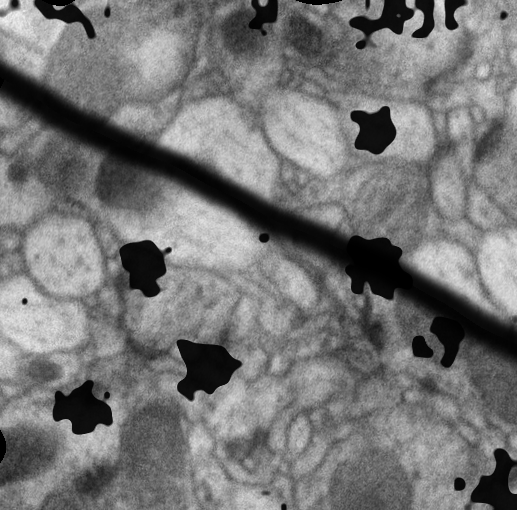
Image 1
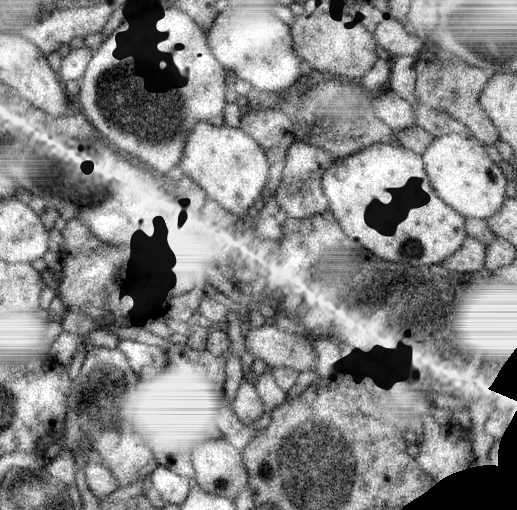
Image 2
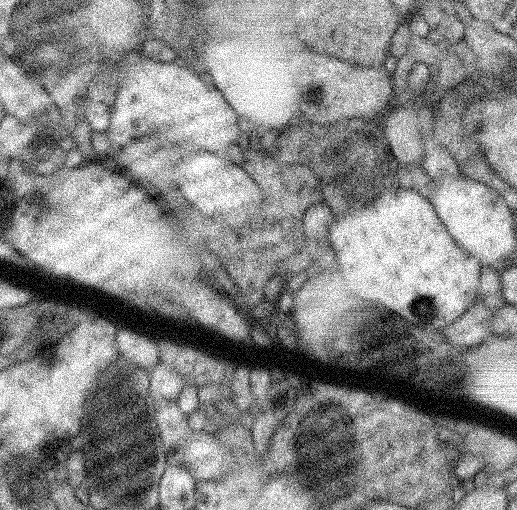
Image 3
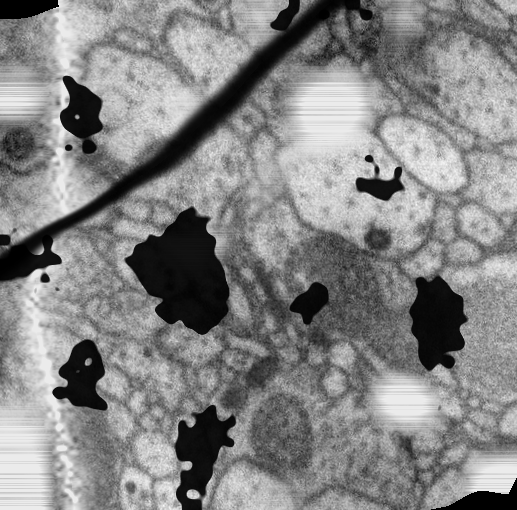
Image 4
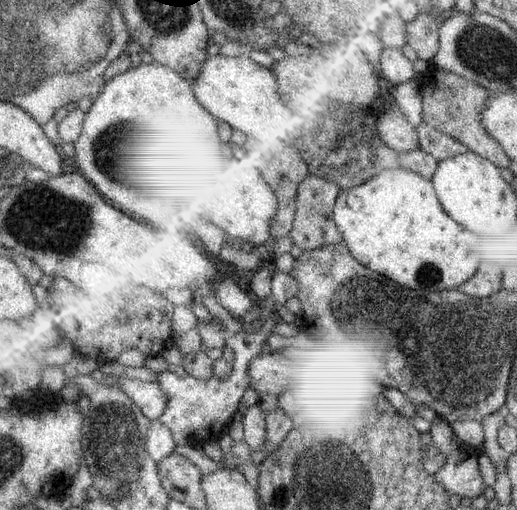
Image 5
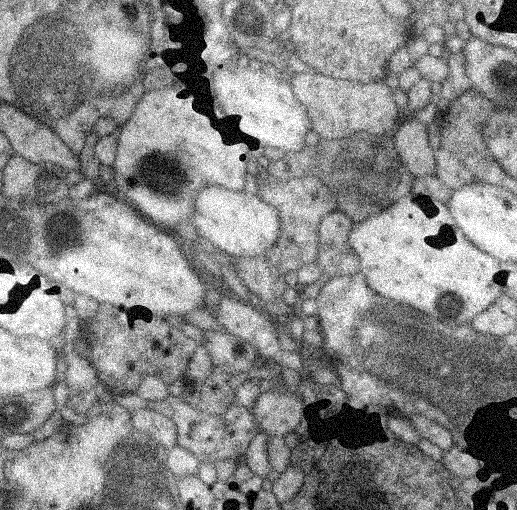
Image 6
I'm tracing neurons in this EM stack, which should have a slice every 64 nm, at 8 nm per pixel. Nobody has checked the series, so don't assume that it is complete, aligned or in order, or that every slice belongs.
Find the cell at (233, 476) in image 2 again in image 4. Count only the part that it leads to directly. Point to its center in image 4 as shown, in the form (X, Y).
(154, 454)

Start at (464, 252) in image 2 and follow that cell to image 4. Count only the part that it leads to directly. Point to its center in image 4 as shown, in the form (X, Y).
(429, 260)

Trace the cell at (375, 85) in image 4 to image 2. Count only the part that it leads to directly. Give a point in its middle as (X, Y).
(435, 124)

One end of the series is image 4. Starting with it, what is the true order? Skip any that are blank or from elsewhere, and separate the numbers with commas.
4, 3, 6, 1, 5, 2

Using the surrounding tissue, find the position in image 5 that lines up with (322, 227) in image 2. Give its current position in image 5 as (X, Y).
(341, 260)

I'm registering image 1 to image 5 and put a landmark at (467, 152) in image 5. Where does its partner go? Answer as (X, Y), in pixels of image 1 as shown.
(516, 226)

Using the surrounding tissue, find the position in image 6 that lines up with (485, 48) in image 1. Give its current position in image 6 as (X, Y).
(435, 26)

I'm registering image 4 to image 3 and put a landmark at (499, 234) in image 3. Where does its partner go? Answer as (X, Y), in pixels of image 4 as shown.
(455, 172)

